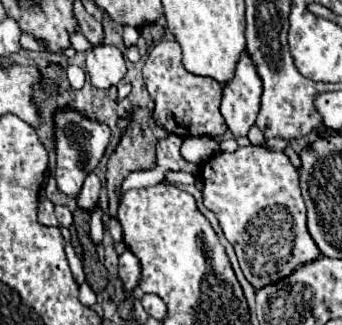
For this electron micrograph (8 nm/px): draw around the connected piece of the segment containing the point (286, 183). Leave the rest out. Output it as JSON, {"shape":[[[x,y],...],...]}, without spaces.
{"shape":[[[253,145],[239,147],[235,153],[219,151],[201,165],[201,179],[203,205],[215,213],[237,253],[243,275],[255,289],[289,277],[297,267],[321,255],[307,229],[299,171],[283,151],[267,151]]]}

